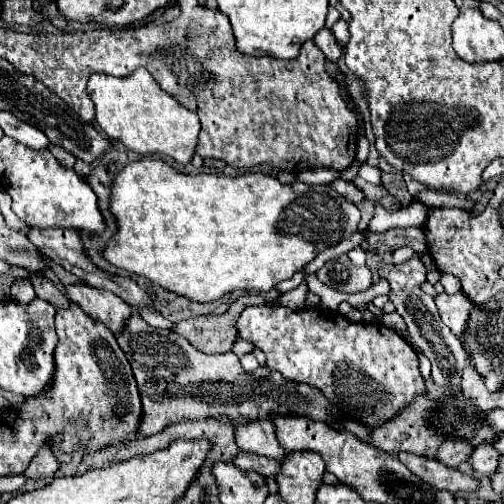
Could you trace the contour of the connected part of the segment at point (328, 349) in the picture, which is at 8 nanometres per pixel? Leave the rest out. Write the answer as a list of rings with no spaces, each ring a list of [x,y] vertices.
[[[246,307],[238,319],[238,335],[246,341],[252,341],[258,349],[264,351],[266,359],[268,359],[268,367],[272,371],[280,371],[286,379],[292,379],[292,381],[298,381],[298,383],[308,383],[308,385],[314,385],[318,387],[338,409],[342,409],[344,413],[348,415],[354,415],[358,419],[364,419],[368,425],[374,427],[380,427],[384,425],[388,419],[392,419],[402,407],[406,407],[414,395],[418,393],[424,393],[424,379],[420,377],[420,371],[418,371],[418,359],[416,359],[416,351],[404,341],[402,335],[398,335],[394,329],[382,325],[382,323],[352,323],[348,321],[344,315],[340,315],[338,311],[324,311],[324,309],[298,309],[298,311],[292,311],[288,307]]]

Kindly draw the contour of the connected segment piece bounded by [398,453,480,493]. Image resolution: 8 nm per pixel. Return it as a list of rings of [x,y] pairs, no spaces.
[[[398,453],[398,459],[414,475],[418,475],[420,479],[424,479],[428,485],[432,485],[436,489],[444,489],[450,493],[480,489],[480,481],[476,481],[470,475],[460,473],[458,469],[446,467],[446,465],[438,463],[436,459],[428,459],[428,457],[420,457],[420,455],[412,455],[412,453]]]

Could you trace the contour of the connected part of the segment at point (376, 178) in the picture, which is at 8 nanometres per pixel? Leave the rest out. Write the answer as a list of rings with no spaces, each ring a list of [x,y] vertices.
[[[362,163],[360,169],[358,169],[358,177],[362,177],[364,181],[368,181],[368,183],[372,183],[372,185],[380,185],[380,183],[382,183],[382,181],[380,181],[380,175],[382,175],[382,171],[380,171],[378,167],[368,165],[368,163]]]

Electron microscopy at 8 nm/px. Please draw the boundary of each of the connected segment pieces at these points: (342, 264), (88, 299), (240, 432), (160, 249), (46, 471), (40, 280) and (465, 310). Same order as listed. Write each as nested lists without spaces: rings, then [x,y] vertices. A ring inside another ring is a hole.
[[[346,255],[324,263],[316,275],[320,281],[342,293],[360,293],[372,285],[372,271],[366,265],[354,265]]]
[[[68,285],[66,291],[72,303],[78,303],[86,315],[92,315],[94,321],[104,323],[114,335],[124,329],[124,323],[132,315],[132,309],[106,289],[96,289],[90,285]]]
[[[246,421],[246,425],[238,423],[236,443],[242,451],[252,451],[276,461],[282,461],[288,455],[288,451],[276,443],[276,427],[268,421]]]
[[[162,159],[132,161],[120,171],[110,187],[110,211],[116,217],[118,231],[106,243],[102,257],[116,267],[142,275],[198,303],[218,301],[236,289],[270,291],[276,283],[290,279],[320,251],[352,235],[360,221],[358,207],[326,185],[308,185],[302,181],[282,185],[276,177],[264,173],[236,177],[198,173],[192,177],[174,171]]]
[[[44,445],[36,455],[34,459],[30,461],[28,469],[24,471],[24,475],[28,479],[46,479],[50,475],[54,475],[56,471],[60,469],[60,463],[58,463],[58,455],[54,455],[54,451]]]
[[[32,275],[30,281],[32,281],[32,287],[36,291],[36,297],[52,303],[56,309],[64,309],[64,307],[70,305],[70,301],[54,287],[54,283],[48,277],[44,277],[44,275]]]
[[[438,293],[434,297],[434,303],[438,307],[440,319],[452,329],[452,333],[456,337],[460,337],[466,329],[468,315],[470,315],[470,309],[474,307],[474,303],[468,297],[464,297],[464,293],[456,293],[456,295]]]

